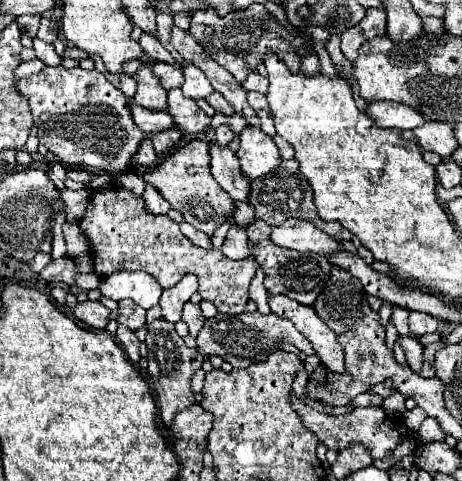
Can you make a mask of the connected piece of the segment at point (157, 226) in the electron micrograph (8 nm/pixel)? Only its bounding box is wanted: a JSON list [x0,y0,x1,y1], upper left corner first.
[80,186,258,314]

